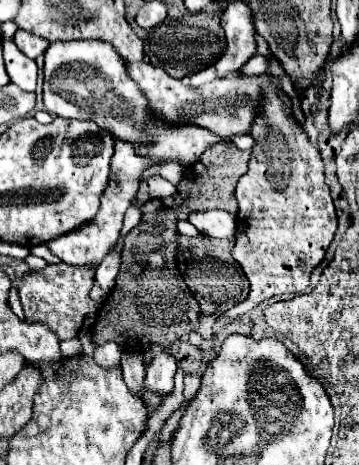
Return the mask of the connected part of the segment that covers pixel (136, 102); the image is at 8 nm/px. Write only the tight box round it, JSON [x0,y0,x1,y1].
[42,40,220,168]

